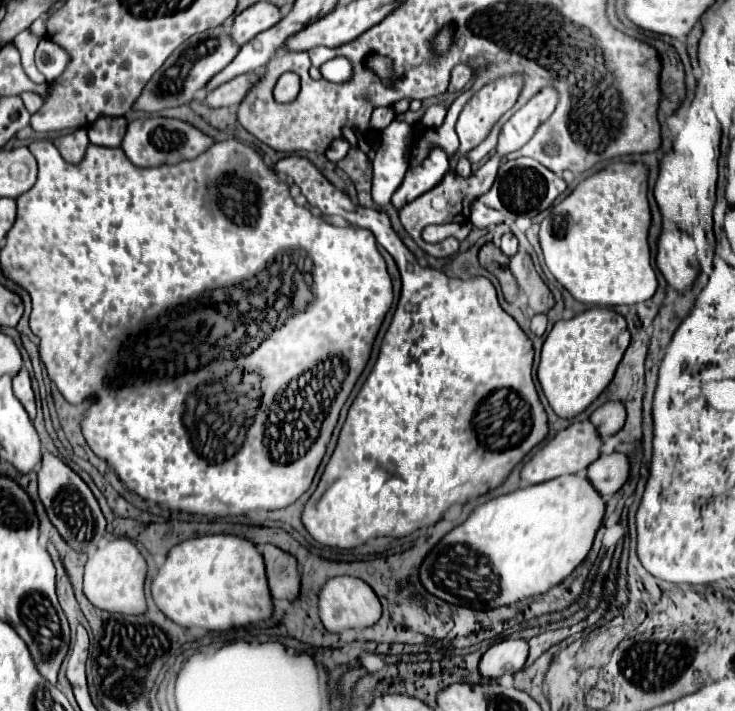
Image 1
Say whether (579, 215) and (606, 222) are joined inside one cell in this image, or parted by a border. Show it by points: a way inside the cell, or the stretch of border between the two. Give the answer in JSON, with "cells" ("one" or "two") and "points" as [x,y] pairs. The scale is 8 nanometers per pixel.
{"cells":"one","points":[[592,213]]}

